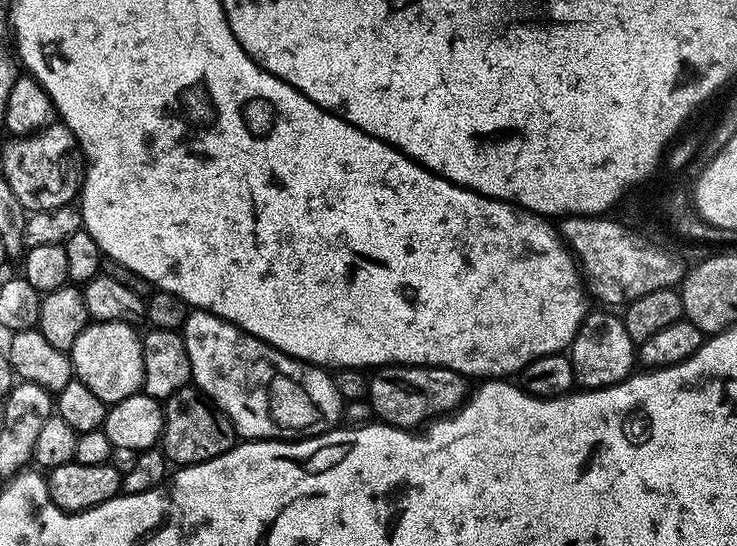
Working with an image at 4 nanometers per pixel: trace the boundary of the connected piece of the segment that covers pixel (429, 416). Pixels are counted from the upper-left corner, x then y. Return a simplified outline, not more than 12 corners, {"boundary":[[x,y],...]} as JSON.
{"boundary":[[381,366],[366,398],[377,421],[416,430],[470,395],[449,368]]}

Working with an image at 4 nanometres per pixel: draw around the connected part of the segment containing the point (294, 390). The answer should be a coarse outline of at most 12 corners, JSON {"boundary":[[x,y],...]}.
{"boundary":[[189,311],[191,383],[245,441],[341,423],[325,369]]}

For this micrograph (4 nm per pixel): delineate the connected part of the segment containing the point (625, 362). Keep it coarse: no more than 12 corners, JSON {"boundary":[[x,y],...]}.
{"boundary":[[589,311],[570,345],[581,389],[633,375],[637,345],[619,315]]}

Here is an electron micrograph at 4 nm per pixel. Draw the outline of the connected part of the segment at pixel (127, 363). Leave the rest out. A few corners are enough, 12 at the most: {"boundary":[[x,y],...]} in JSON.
{"boundary":[[89,323],[70,353],[75,379],[109,406],[144,386],[141,333]]}

